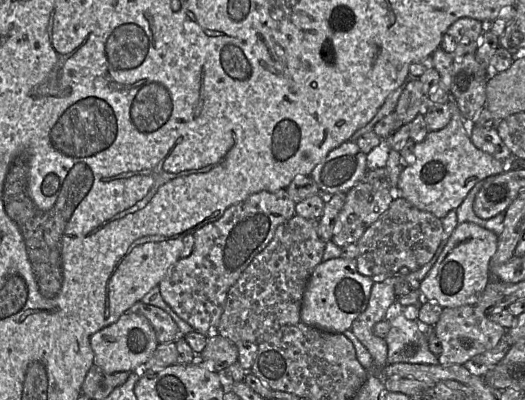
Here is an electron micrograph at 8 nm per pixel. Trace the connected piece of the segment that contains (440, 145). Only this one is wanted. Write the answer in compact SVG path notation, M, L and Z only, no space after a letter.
M452 99L448 103L451 110L449 123L440 130L429 131L422 142L414 145L412 162L403 168L397 187L398 195L407 199L417 208L428 211L440 219L443 219L451 210L456 210L475 184L506 171L506 163L508 163L499 161L492 155L478 149L469 138L468 122L462 116L458 105Z

